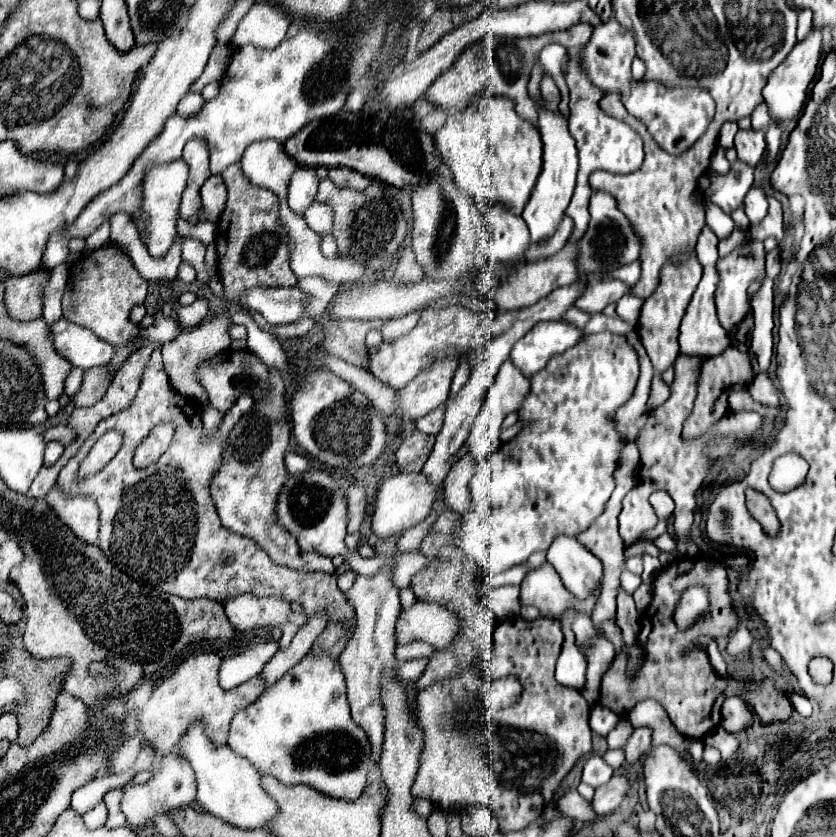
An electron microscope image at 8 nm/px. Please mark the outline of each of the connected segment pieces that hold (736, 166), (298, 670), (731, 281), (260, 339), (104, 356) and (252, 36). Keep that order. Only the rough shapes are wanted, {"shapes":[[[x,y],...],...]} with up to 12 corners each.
{"shapes":[[[736,160],[726,174],[710,168],[704,196],[726,212],[742,206],[754,168]],[[308,654],[236,712],[228,746],[260,774],[340,800],[370,740],[340,662]],[[762,242],[718,258],[716,312],[732,332],[748,312],[746,290],[764,272]],[[244,310],[232,316],[248,330],[248,350],[288,378],[286,356],[274,334]],[[60,318],[50,338],[84,370],[106,366],[114,348],[92,330]],[[256,2],[240,20],[232,44],[276,48],[292,16]]]}

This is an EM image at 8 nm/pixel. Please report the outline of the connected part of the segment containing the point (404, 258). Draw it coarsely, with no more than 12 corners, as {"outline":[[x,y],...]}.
{"outline":[[404,246],[396,264],[396,282],[416,282],[424,270],[410,246]]}

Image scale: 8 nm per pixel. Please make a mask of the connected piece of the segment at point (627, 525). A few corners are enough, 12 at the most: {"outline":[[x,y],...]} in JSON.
{"outline":[[626,495],[618,516],[626,546],[656,526],[650,502]]}

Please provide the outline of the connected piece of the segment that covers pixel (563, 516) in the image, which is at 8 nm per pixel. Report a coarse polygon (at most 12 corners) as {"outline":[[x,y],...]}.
{"outline":[[600,332],[532,376],[457,545],[496,576],[602,514],[638,356]]}

